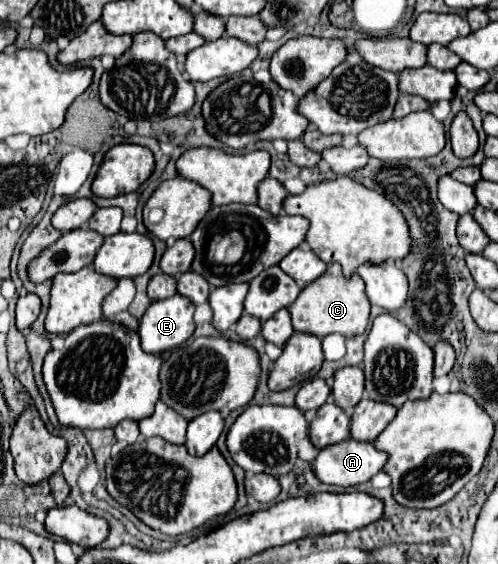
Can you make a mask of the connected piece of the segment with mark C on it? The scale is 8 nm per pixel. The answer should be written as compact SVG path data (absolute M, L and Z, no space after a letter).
M330 265L328 271L320 277L320 281L310 283L302 289L300 297L288 307L292 315L292 325L296 331L304 331L316 337L326 337L330 333L340 333L344 337L364 335L370 319L370 301L364 291L364 281L360 275L352 275L352 279L344 279L340 265Z

